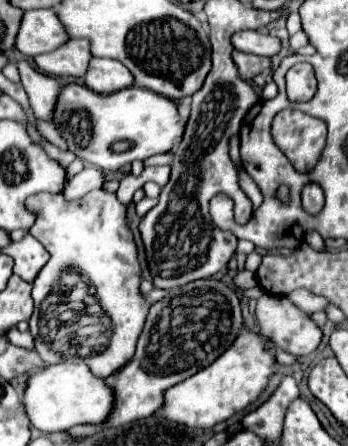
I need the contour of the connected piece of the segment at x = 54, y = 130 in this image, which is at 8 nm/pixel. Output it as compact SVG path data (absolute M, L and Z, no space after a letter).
M36 119L38 130L51 142L53 145L61 148L61 150L68 150L67 143L63 140L59 129L51 122Z

